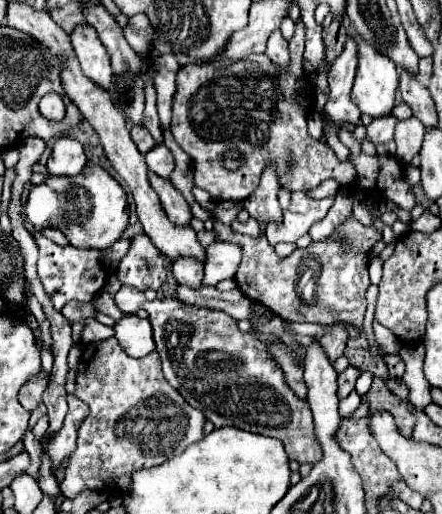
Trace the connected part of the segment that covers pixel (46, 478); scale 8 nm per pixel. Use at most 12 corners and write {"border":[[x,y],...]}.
{"border":[[45,454],[39,472],[39,488],[59,496],[59,486],[51,472],[51,462]]}

